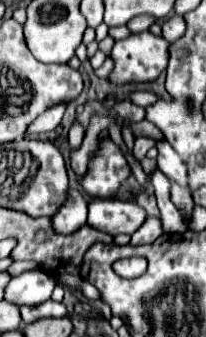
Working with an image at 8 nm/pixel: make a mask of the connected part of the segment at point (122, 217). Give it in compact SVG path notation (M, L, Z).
M97 199L89 203L89 223L99 231L107 231L109 235L119 233L135 233L143 221L147 219L147 211L133 201L121 199Z

